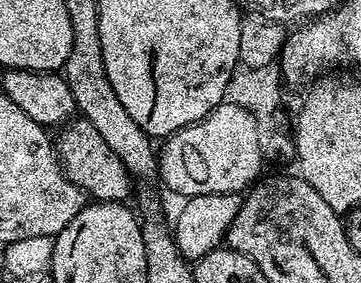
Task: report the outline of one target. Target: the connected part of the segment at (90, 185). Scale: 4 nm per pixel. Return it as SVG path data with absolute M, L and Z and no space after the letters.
M84 119L70 120L60 132L62 133L55 137L55 148L57 159L61 162L61 169L64 171L65 177L71 179L71 183L78 185L82 193L88 195L93 201L128 202L130 200L128 198L129 184L131 184L130 175L123 167L119 155L115 155L115 151L111 151L111 147L107 147L103 135L99 135L99 131L95 131L95 127L91 127L91 123Z

